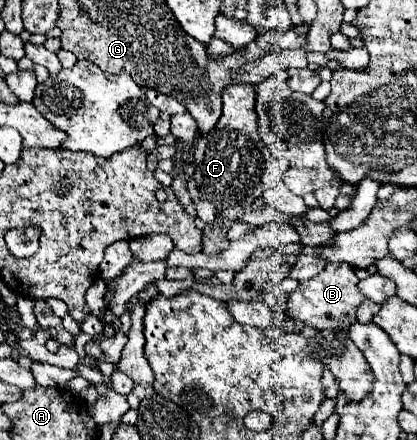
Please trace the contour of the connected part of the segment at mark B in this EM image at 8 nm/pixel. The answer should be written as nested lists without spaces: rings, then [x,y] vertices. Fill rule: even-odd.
[[[346,262],[326,264],[326,268],[316,278],[300,282],[298,290],[290,294],[288,316],[318,330],[324,330],[324,328],[348,330],[350,324],[356,320],[356,308],[362,304],[362,300],[364,296],[358,290],[358,278],[352,266],[346,266]]]

